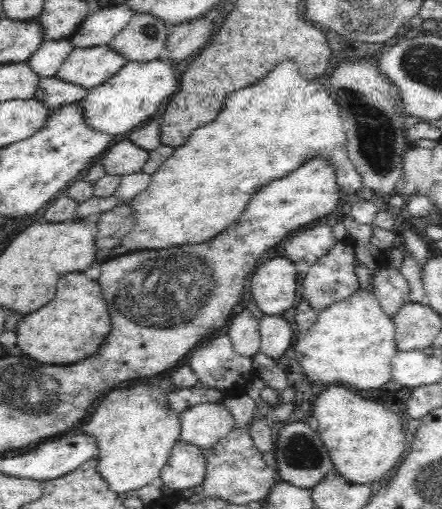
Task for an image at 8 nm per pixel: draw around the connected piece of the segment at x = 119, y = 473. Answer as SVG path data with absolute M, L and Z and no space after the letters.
M139 384L135 385L135 387L129 387L129 389L117 389L117 391L109 393L109 395L107 395L105 399L101 399L101 401L105 401L105 403L99 403L101 407L99 407L99 409L97 409L95 413L91 414L91 420L84 427L85 433L93 435L95 436L95 438L97 438L97 446L99 446L99 451L97 455L98 473L101 475L101 477L105 477L105 481L109 481L109 485L111 485L111 489L113 489L115 493L127 493L127 491L139 490L146 485L158 482L163 466L167 465L171 450L173 449L173 446L180 440L181 433L181 420L179 420L180 413L170 407L169 393L165 393L159 390L159 387L154 387L149 384Z

